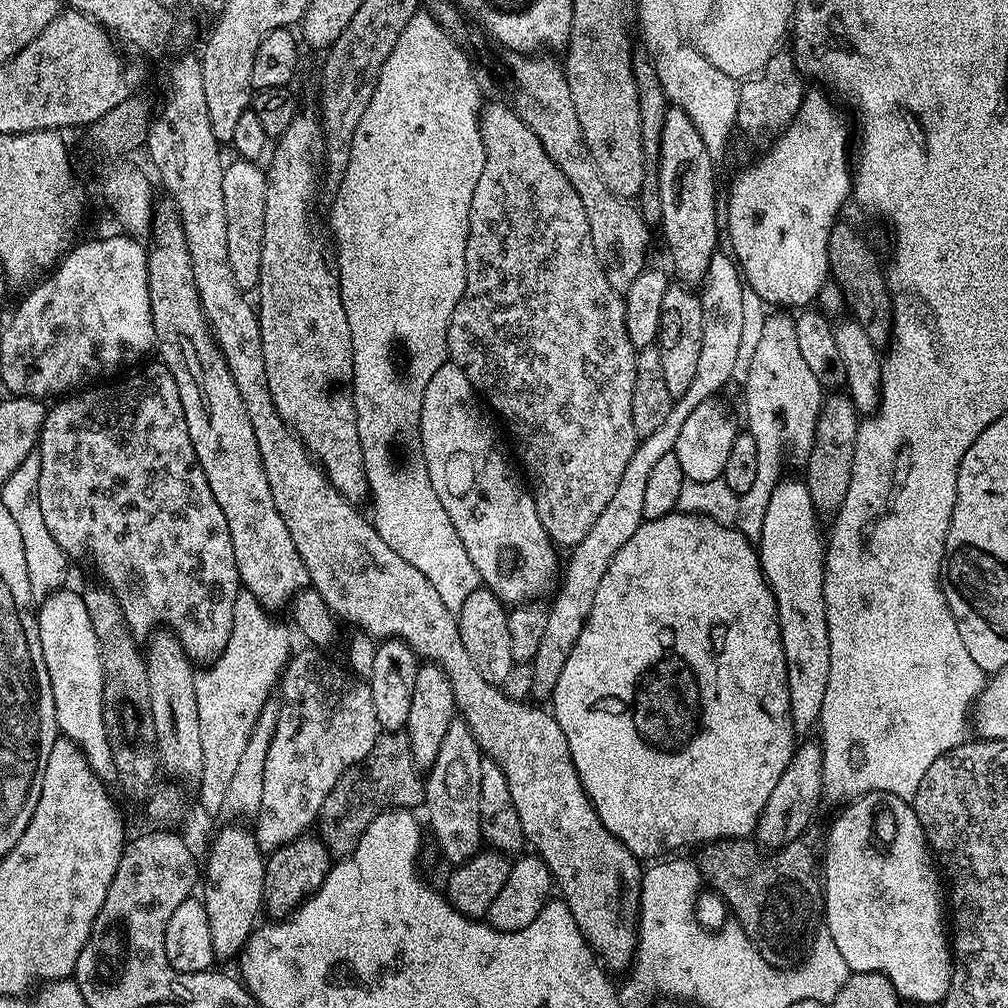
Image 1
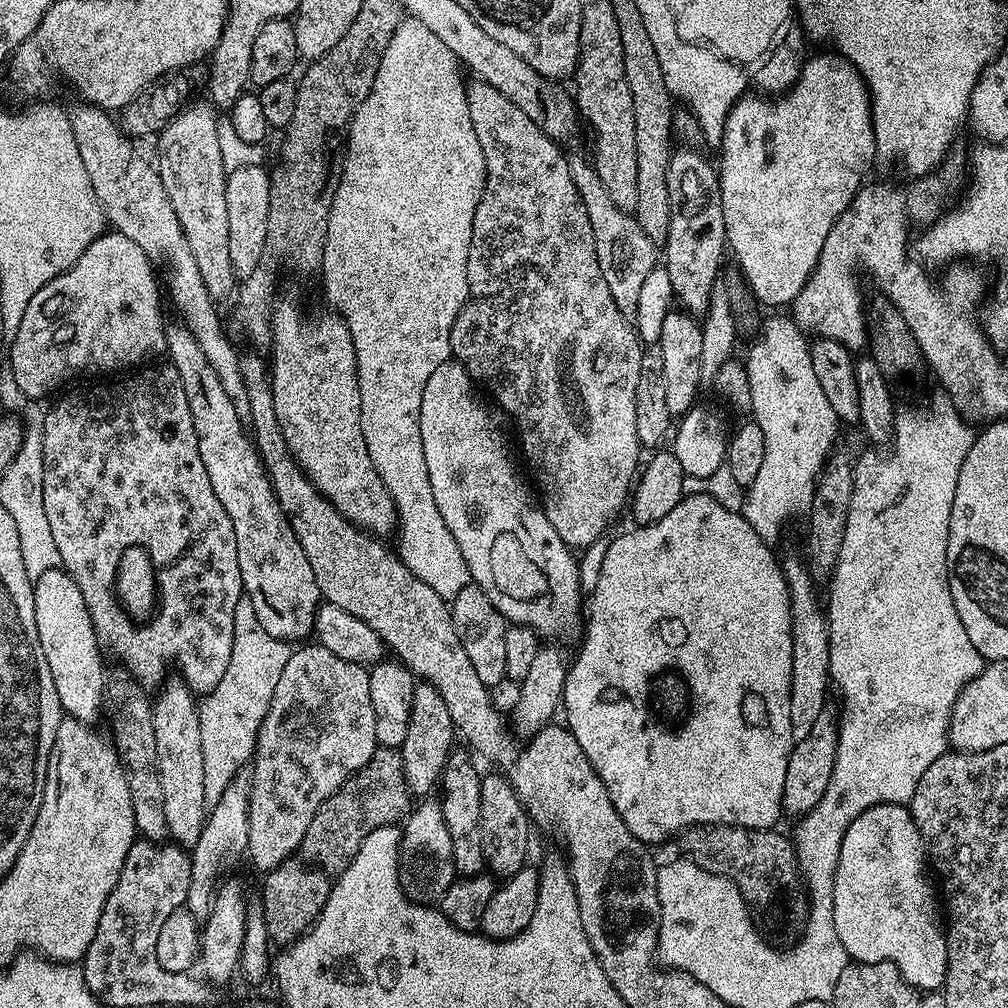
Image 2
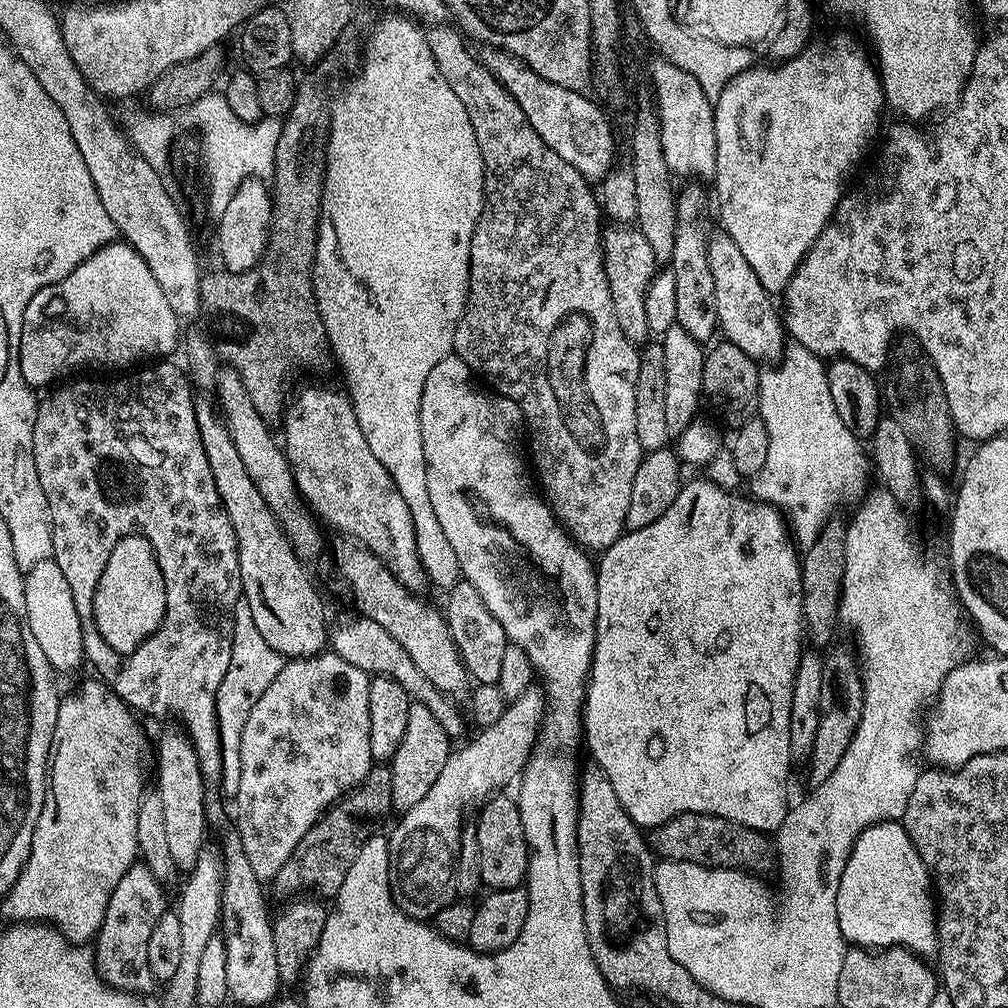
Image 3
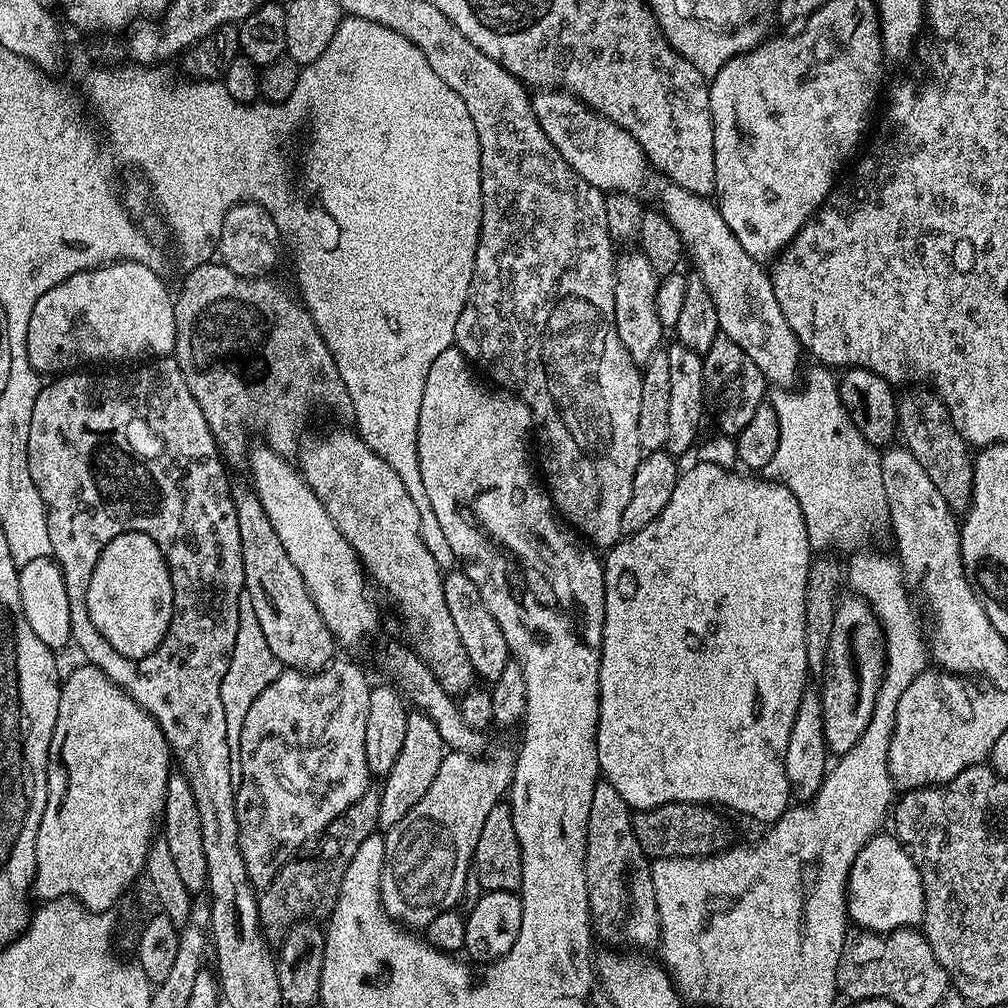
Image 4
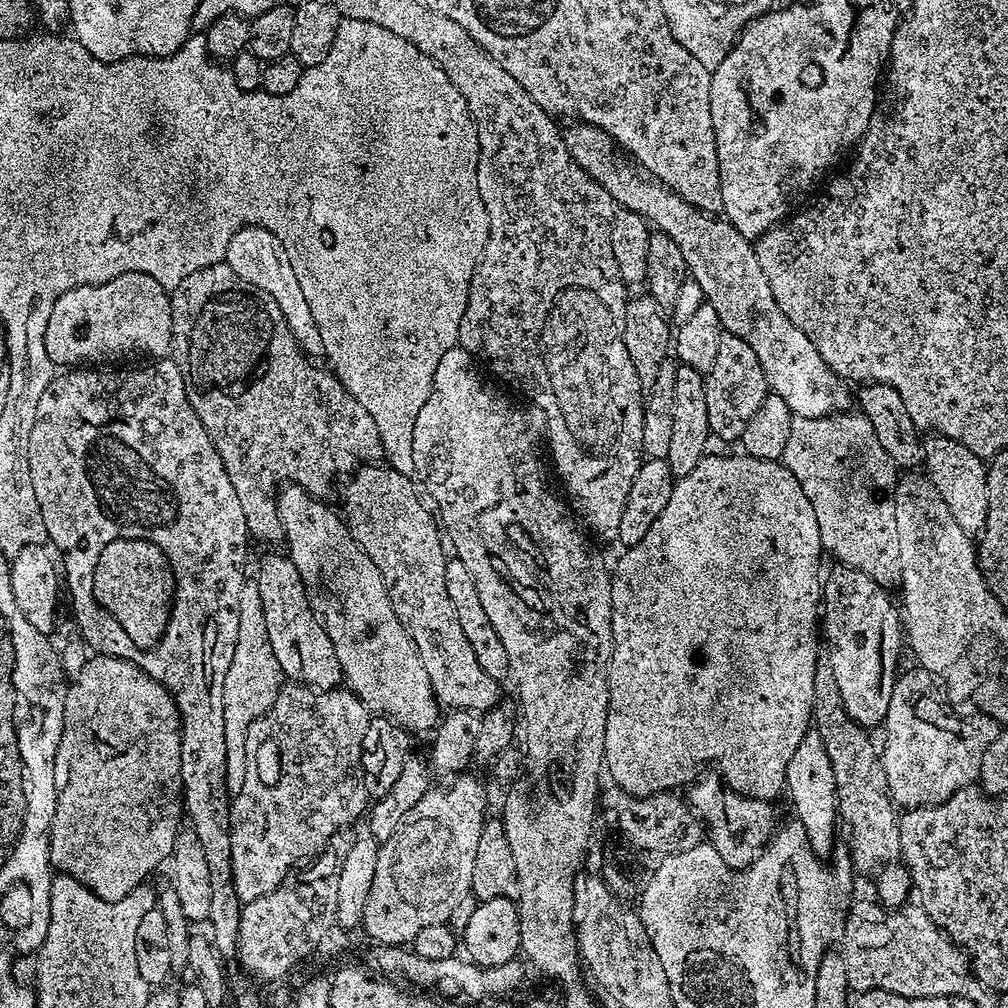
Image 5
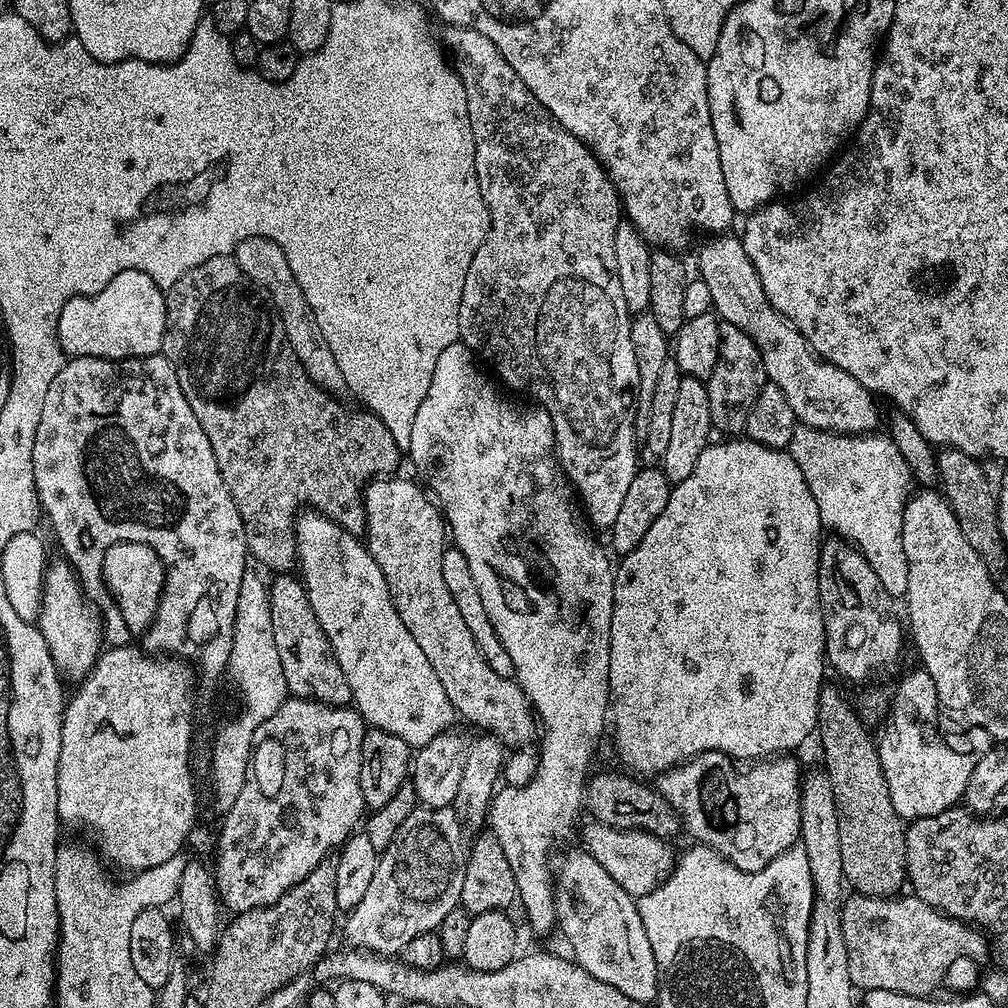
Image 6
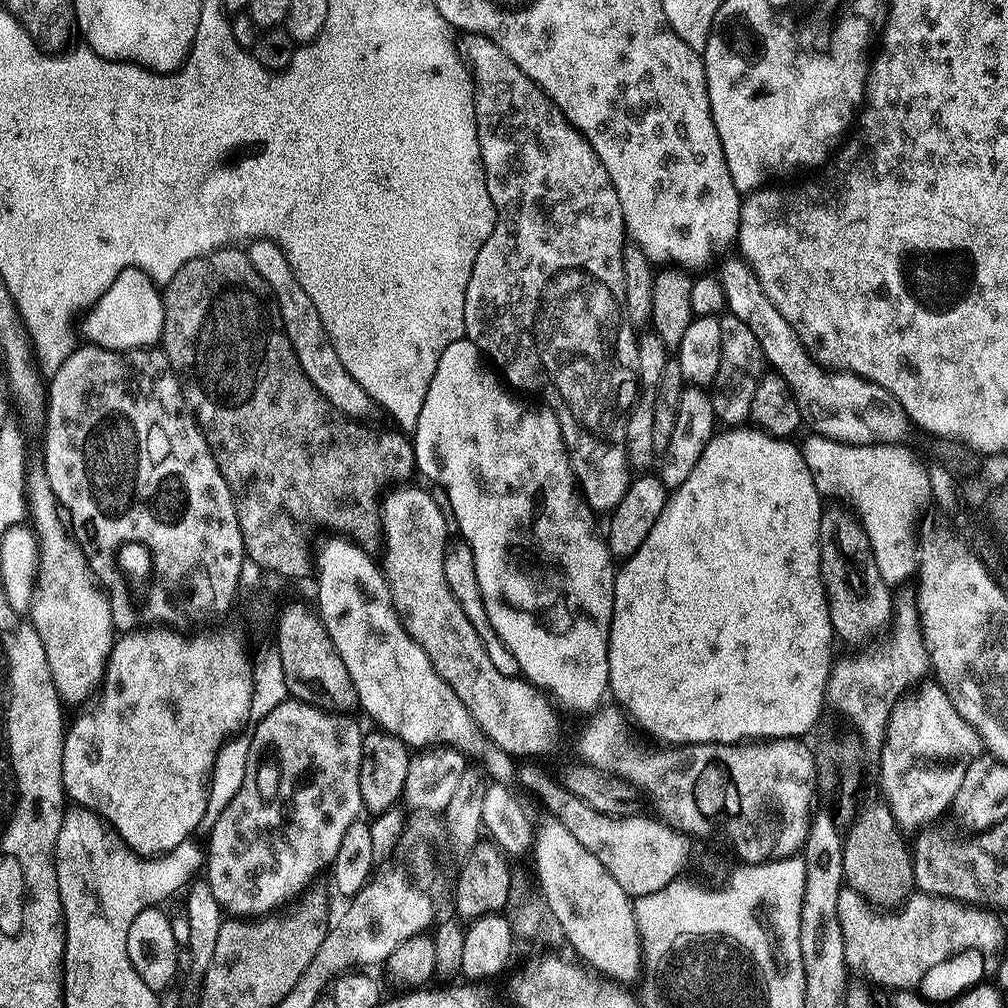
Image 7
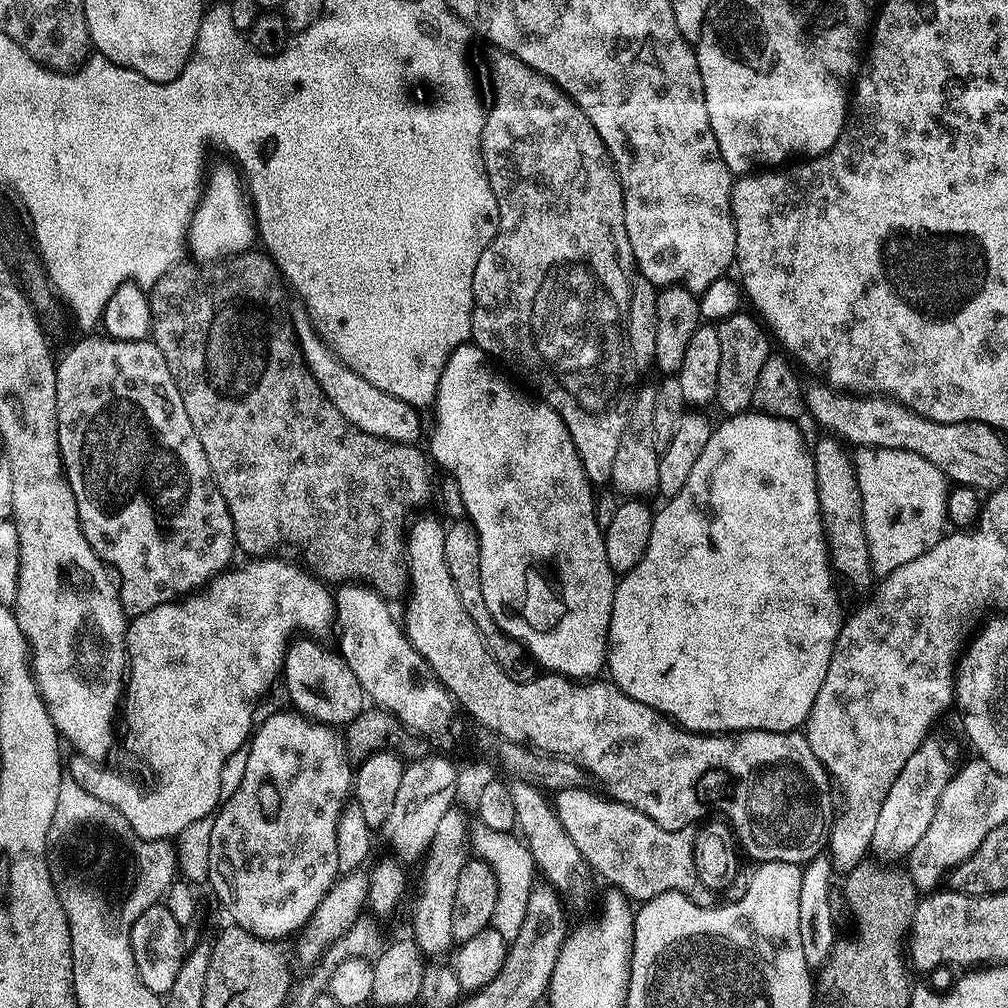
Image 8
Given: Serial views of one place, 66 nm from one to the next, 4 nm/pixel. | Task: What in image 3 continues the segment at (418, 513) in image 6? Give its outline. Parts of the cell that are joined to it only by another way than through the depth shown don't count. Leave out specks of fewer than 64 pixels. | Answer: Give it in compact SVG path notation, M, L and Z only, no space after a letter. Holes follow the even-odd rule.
M304 388L300 393L291 397L290 403L287 405L286 411L283 413L282 421L284 420L284 440L282 436L282 447L284 457L290 462L290 470L292 477L296 483L296 491L301 497L311 506L311 509L319 516L324 518L328 524L333 524L340 532L345 532L345 537L351 538L361 548L370 549L382 563L394 574L394 578L398 578L398 582L402 582L402 586L406 586L411 592L420 594L426 588L426 577L424 567L416 553L416 531L412 525L410 518L410 510L406 510L406 502L402 502L402 494L398 494L398 486L394 486L394 482L390 478L390 474L382 462L378 462L378 458L374 458L374 453L370 450L370 445L366 442L366 434L362 434L362 426L358 426L358 418L352 409L352 398L347 391L339 392L336 388Z

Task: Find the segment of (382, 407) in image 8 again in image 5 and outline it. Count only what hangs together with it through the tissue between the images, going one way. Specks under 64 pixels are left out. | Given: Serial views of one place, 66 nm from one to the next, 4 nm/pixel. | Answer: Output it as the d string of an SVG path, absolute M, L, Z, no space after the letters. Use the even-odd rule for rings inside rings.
M256 224L240 228L234 234L234 238L230 238L230 246L226 246L223 263L228 264L230 270L234 270L238 278L242 278L242 282L250 282L250 286L264 289L270 294L270 298L274 298L274 302L278 302L278 310L282 310L290 326L290 334L294 334L305 356L309 358L324 356L322 333L319 332L310 306L305 296L302 295L302 285L298 282L298 274L294 274L294 269L290 267L290 258L286 255L282 242L278 242L273 232L259 228Z

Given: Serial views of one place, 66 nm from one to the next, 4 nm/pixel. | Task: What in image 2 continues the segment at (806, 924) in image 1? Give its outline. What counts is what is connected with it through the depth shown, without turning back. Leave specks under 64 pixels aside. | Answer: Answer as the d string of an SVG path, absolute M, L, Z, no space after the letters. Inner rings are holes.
M696 824L692 828L685 828L679 833L680 848L687 859L692 860L702 870L710 874L725 876L732 880L740 893L743 894L745 902L750 905L753 913L764 915L764 920L776 932L784 936L795 937L803 929L808 920L808 893L805 889L800 868L796 865L796 849L793 841L788 840L776 830L765 830L762 828L732 828L728 824Z

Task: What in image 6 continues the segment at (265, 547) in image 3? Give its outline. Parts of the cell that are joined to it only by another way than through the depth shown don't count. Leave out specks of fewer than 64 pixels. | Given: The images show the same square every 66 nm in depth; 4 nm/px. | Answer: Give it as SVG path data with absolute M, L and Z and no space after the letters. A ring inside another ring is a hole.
M280 574L275 579L268 589L270 618L274 630L274 646L278 646L278 659L282 662L282 674L286 674L289 693L302 700L333 704L335 708L351 705L350 682L346 682L346 674L342 674L342 666L338 666L338 658L322 626L318 618L314 618L308 591L295 575Z

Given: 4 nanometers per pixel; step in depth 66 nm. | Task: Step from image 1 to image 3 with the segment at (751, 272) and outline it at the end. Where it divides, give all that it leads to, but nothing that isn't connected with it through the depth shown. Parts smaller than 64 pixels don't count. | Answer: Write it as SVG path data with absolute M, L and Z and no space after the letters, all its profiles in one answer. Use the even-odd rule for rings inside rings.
M828 36L825 40L817 39L803 48L792 60L777 63L776 68L760 68L753 66L737 74L728 85L720 91L720 95L714 100L714 115L716 118L716 174L714 185L716 184L716 204L720 207L720 224L723 231L734 238L738 250L742 250L746 262L750 262L750 270L758 274L758 282L769 294L783 293L788 286L790 279L796 272L796 267L804 260L804 255L810 250L810 246L820 237L822 230L828 225L840 197L846 191L849 183L848 175L852 172L852 167L859 162L860 156L868 152L868 147L876 140L876 135L880 132L880 111L885 111L884 85L880 83L880 73L870 55L869 49L864 48L852 36Z

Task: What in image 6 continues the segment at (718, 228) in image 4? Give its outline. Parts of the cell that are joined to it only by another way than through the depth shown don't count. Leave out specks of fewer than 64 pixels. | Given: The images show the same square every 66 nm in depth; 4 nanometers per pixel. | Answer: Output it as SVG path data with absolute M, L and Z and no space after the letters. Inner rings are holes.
M716 234L709 244L700 248L699 279L706 282L710 288L714 312L723 323L738 326L745 334L750 334L754 346L758 346L758 354L762 354L764 375L786 398L794 410L797 421L805 428L817 428L823 432L843 432L845 434L872 434L880 424L880 408L876 405L877 397L868 391L862 382L858 382L846 370L827 363L813 352L806 338L788 319L768 301L766 290L762 290L762 278L758 278L758 270L754 270L754 262L744 249L744 241L739 235Z

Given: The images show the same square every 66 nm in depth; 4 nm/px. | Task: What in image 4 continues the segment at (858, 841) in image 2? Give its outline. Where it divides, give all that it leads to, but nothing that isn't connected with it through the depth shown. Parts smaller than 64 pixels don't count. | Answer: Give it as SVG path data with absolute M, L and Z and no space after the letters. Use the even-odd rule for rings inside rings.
M876 834L860 848L854 858L852 869L848 875L848 919L857 929L883 933L884 924L880 920L871 920L860 913L860 899L864 896L864 888L872 887L872 892L880 896L876 904L884 908L884 920L888 923L888 932L897 932L900 928L911 928L923 925L924 891L922 878L918 874L918 866L912 861L912 855L903 848L895 835L881 836Z

